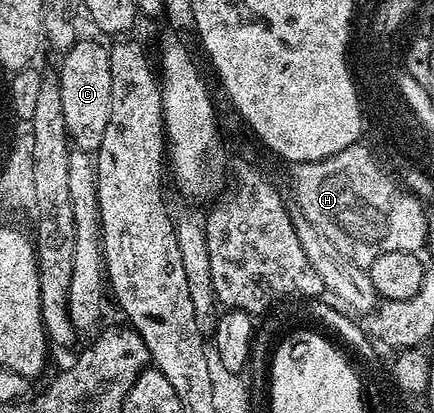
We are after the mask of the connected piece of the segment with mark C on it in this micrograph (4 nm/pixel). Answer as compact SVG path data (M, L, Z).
M79 38L77 43L72 45L72 49L68 49L62 56L62 68L56 71L58 84L60 85L60 101L64 101L64 125L66 126L67 136L72 137L72 143L77 150L87 153L97 152L100 141L104 141L104 129L108 126L108 113L112 113L112 73L108 66L108 57L110 56L110 47L107 44L97 43L94 39Z

